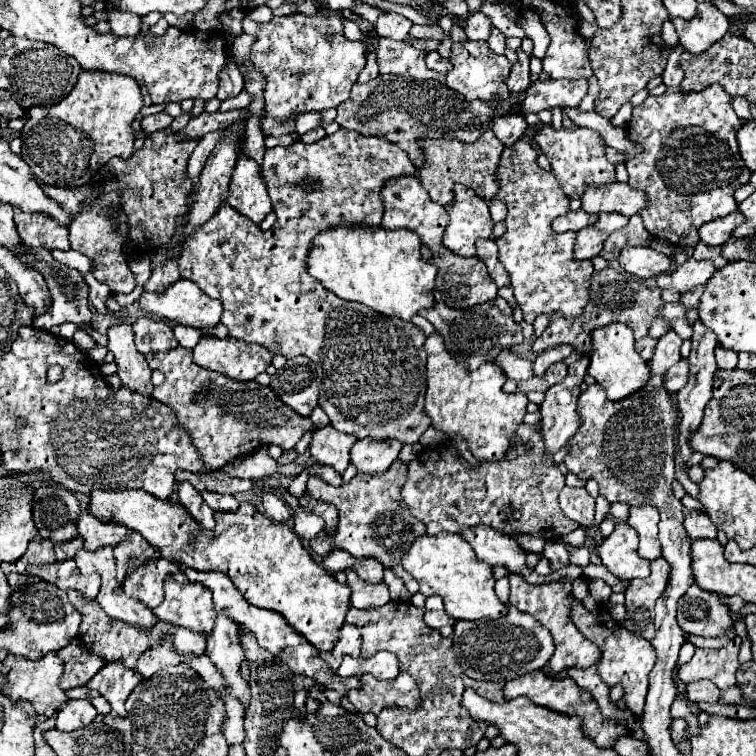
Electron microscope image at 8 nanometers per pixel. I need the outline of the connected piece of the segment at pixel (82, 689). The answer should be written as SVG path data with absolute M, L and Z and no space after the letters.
M78 686L78 688L68 690L66 696L68 696L70 700L92 700L92 698L96 698L96 696L100 696L100 694L94 692L94 690L90 690L90 688L86 688L86 686Z

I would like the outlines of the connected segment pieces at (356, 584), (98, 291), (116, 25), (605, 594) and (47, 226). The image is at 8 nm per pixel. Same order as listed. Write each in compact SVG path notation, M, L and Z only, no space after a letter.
M354 572L346 574L348 578L348 586L352 588L352 606L354 608L380 608L386 602L390 602L390 592L388 586L382 584L366 584L364 580L358 580L358 576L354 576Z
M88 272L88 274L84 274L82 278L84 278L84 282L90 286L90 296L88 296L88 298L90 298L92 308L94 308L96 312L104 314L104 312L106 312L104 302L106 302L106 298L108 298L108 294L110 294L110 288L106 288L106 284L98 282L90 272Z
M108 12L108 24L112 28L110 32L120 34L120 36L136 36L142 26L140 18L128 12Z
M586 580L588 584L588 592L590 596L598 602L598 604L608 604L608 598L612 594L612 588L604 582L604 580Z
M14 208L14 222L22 242L30 248L48 248L48 250L70 250L68 228L58 224L54 218L42 212L22 212Z

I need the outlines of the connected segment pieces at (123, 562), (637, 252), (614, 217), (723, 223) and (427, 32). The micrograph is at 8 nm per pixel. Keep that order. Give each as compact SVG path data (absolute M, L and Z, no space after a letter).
M132 532L118 548L114 548L116 564L118 564L118 582L124 582L128 576L128 562L138 560L138 562L148 562L148 560L158 560L160 552L150 546L138 532Z
M624 248L618 256L618 262L628 274L638 278L654 278L670 272L672 268L672 260L654 248Z
M618 212L598 216L596 224L586 226L586 228L582 228L582 232L578 232L578 240L576 240L576 248L574 248L574 260L592 260L594 256L598 256L604 240L614 230L620 230L626 224L628 224L628 218L618 214Z
M734 212L722 220L712 220L710 224L704 224L700 228L700 240L706 246L722 246L742 222L744 222L744 216L740 212Z
M414 24L408 32L410 40L432 40L432 38L444 38L444 32L440 26L418 26Z

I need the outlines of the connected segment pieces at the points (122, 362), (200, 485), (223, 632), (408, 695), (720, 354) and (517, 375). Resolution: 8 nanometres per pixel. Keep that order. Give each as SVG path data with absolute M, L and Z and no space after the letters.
M114 324L108 330L108 352L114 354L114 362L118 364L116 374L120 376L122 384L128 386L132 392L150 396L152 394L152 382L144 354L140 354L134 346L134 332L130 324Z
M214 470L208 474L192 474L192 472L176 472L176 482L190 482L198 492L218 492L218 494L242 494L254 488L258 482L230 478L224 470Z
M218 616L214 632L206 636L206 656L220 668L222 676L226 676L228 692L240 700L240 704L246 708L250 700L250 688L246 680L240 676L240 664L244 660L244 652L240 648L240 636L236 622L228 616Z
M400 672L396 680L386 684L384 680L374 680L372 676L362 676L362 690L348 692L350 702L360 710L360 714L372 712L380 714L382 708L402 708L402 710L418 710L422 706L420 690L416 680Z
M718 346L716 348L716 362L718 362L718 368L736 368L738 354L734 350L726 350L726 348Z
M510 348L502 350L502 354L496 358L496 362L504 368L504 372L506 372L508 378L514 378L514 380L526 380L526 378L532 378L532 376L534 376L532 362L514 356L514 354L510 352Z

